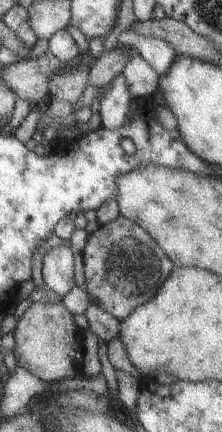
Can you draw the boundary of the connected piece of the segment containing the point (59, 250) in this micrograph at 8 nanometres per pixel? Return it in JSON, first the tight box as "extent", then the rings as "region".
{"extent":[44,243,75,297],"region":[[[63,243],[53,246],[44,256],[44,280],[55,293],[65,297],[75,287],[75,253]]]}

